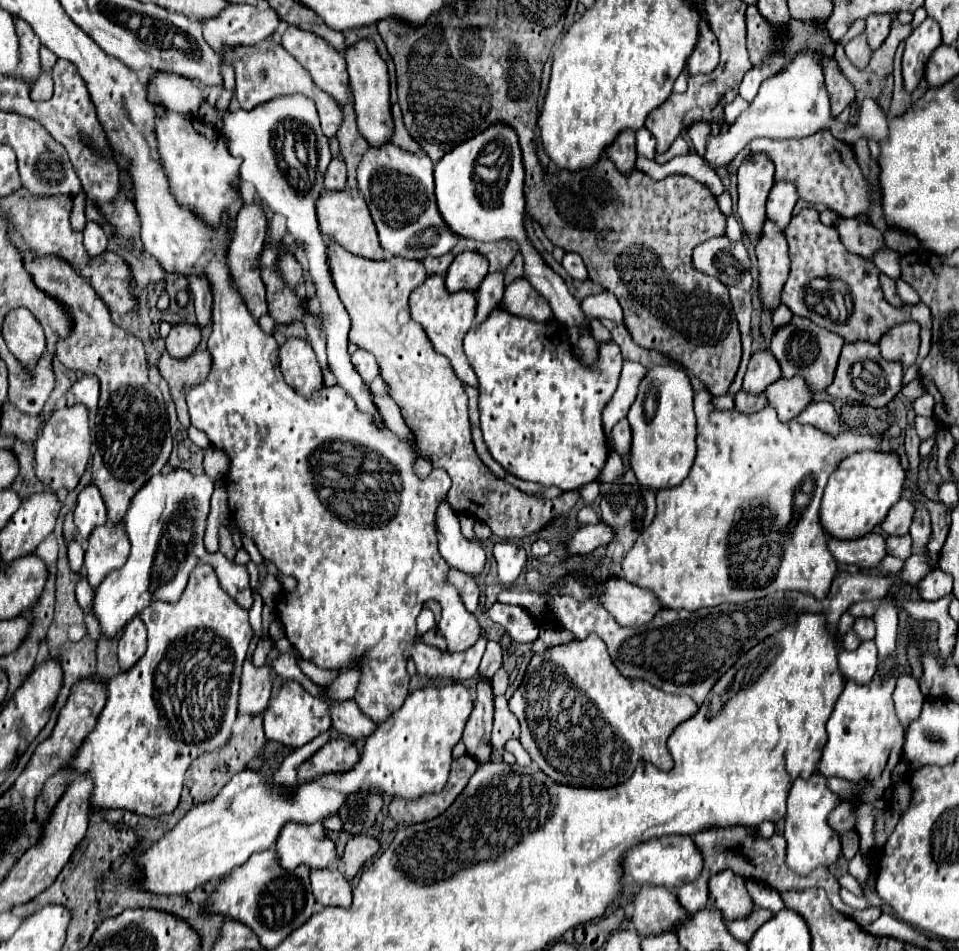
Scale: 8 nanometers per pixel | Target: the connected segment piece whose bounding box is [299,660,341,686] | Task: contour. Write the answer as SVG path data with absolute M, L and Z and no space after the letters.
M302 660L299 662L299 666L302 672L310 678L314 683L320 686L325 686L328 683L333 682L341 671L337 670L326 670L317 667L316 665L310 663L310 661Z

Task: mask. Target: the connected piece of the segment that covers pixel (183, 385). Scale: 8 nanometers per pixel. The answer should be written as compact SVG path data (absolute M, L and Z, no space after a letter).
M208 349L194 351L190 357L184 357L184 359L174 359L168 353L164 353L158 361L158 369L170 385L170 393L176 403L178 421L182 423L184 429L190 427L186 395L192 387L196 387L200 381L204 381L208 377L210 367L212 367L212 357L210 357Z

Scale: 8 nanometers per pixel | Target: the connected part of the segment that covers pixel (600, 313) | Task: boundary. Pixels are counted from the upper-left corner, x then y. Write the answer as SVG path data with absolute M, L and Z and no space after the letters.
M604 291L604 293L598 293L598 295L588 295L580 301L580 309L584 313L586 319L594 319L594 317L600 317L600 319L612 319L614 323L624 323L624 313L622 313L622 307L618 303L618 299Z

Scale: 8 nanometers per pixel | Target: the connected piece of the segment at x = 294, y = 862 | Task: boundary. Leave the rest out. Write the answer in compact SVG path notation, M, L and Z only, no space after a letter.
M286 823L276 843L278 859L284 867L298 867L306 863L310 869L330 867L336 861L336 843L326 837L322 823L300 825Z

